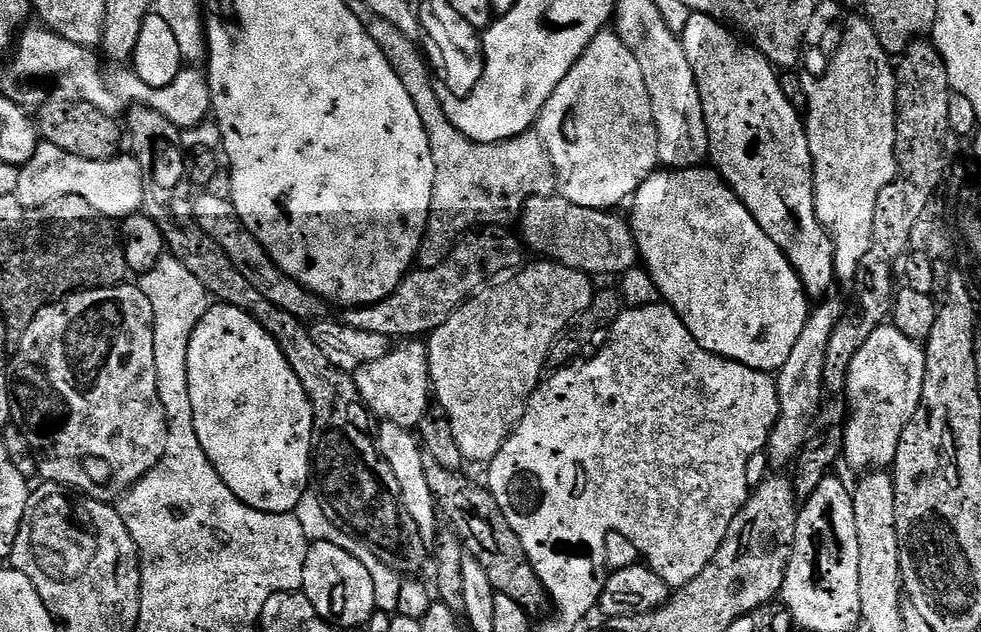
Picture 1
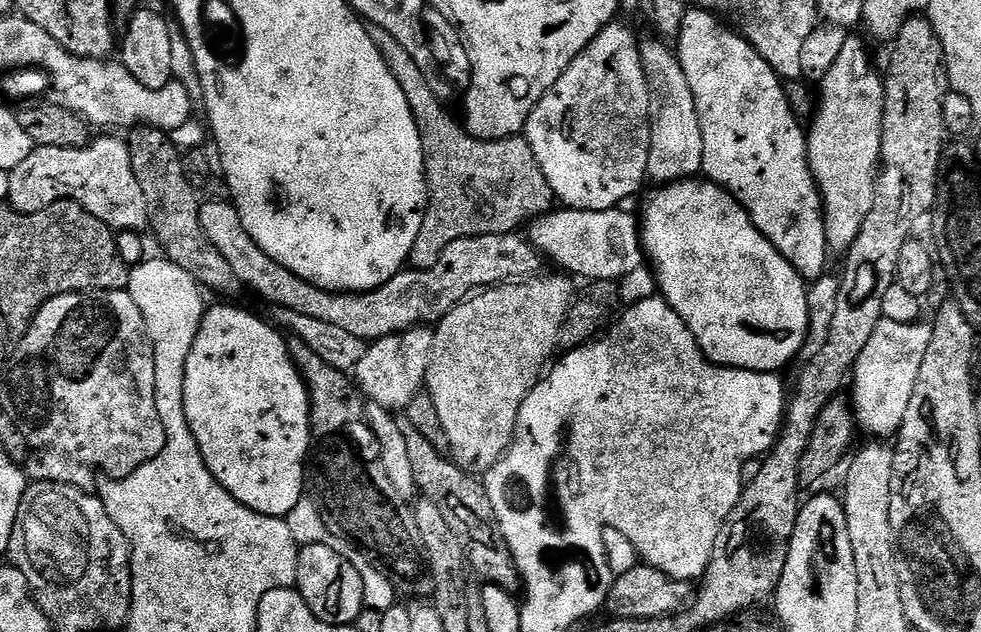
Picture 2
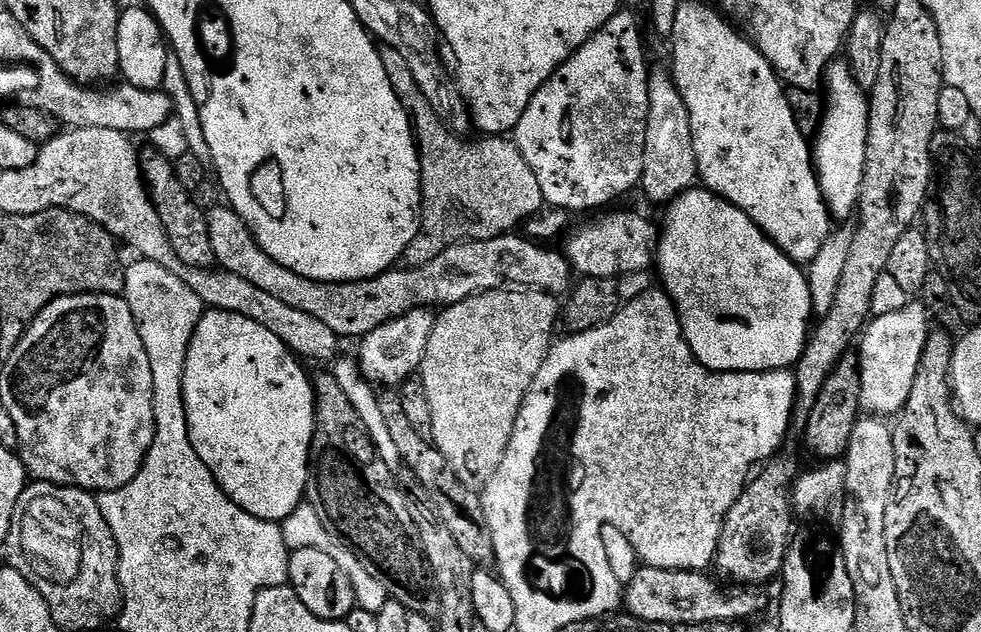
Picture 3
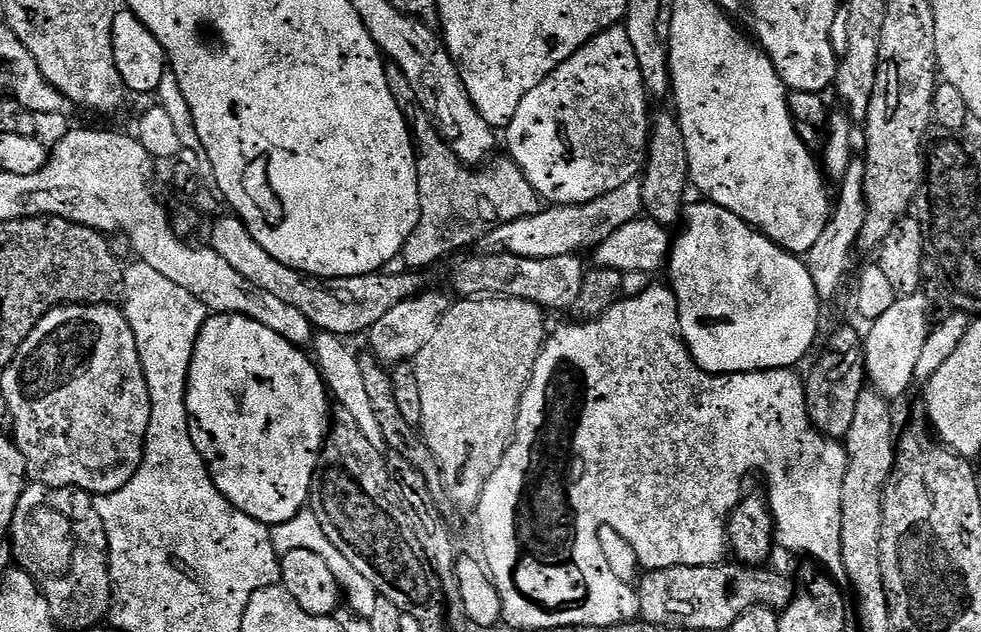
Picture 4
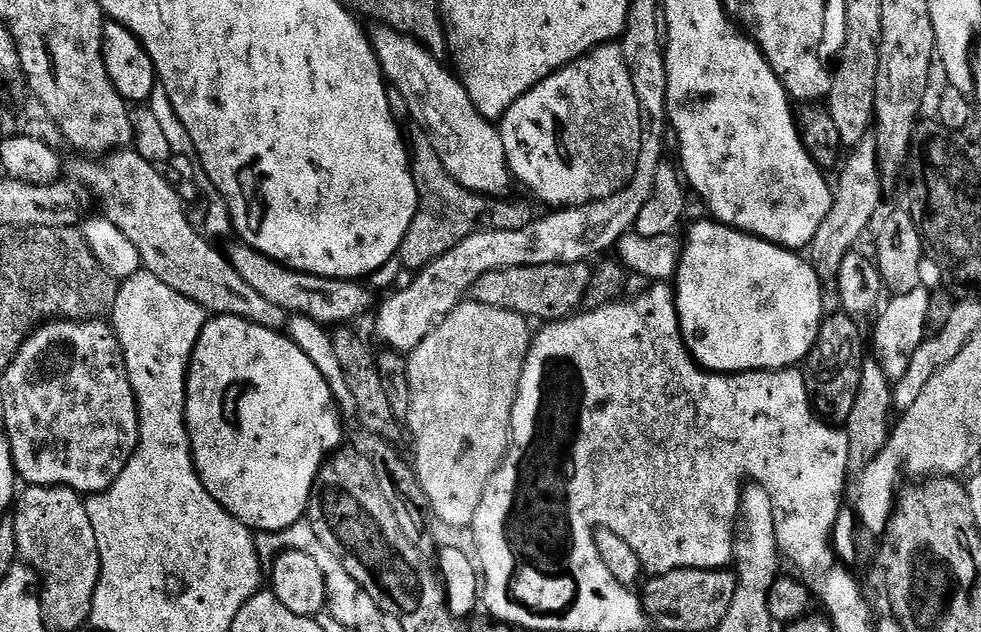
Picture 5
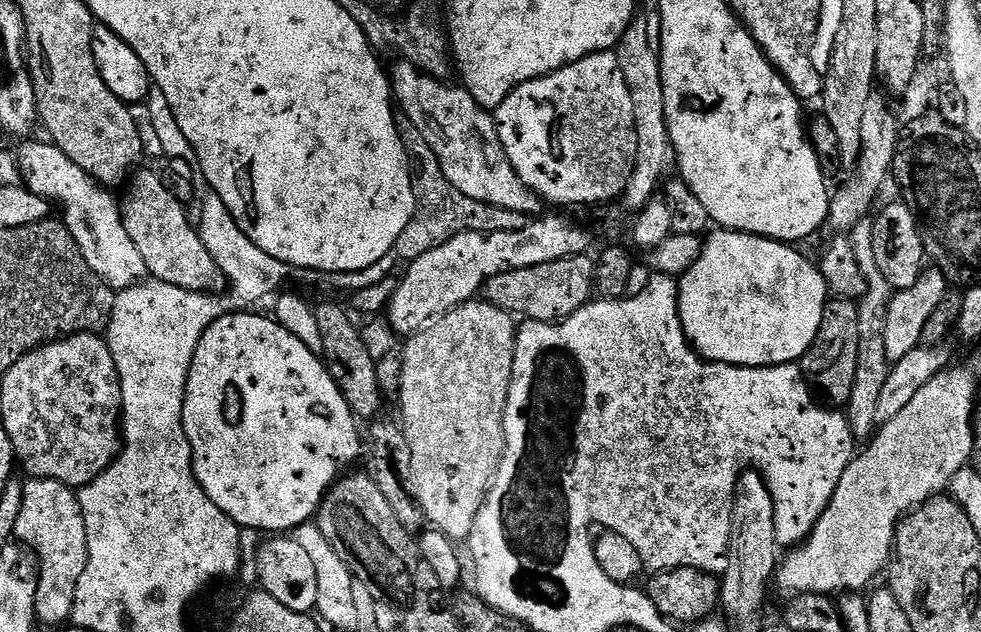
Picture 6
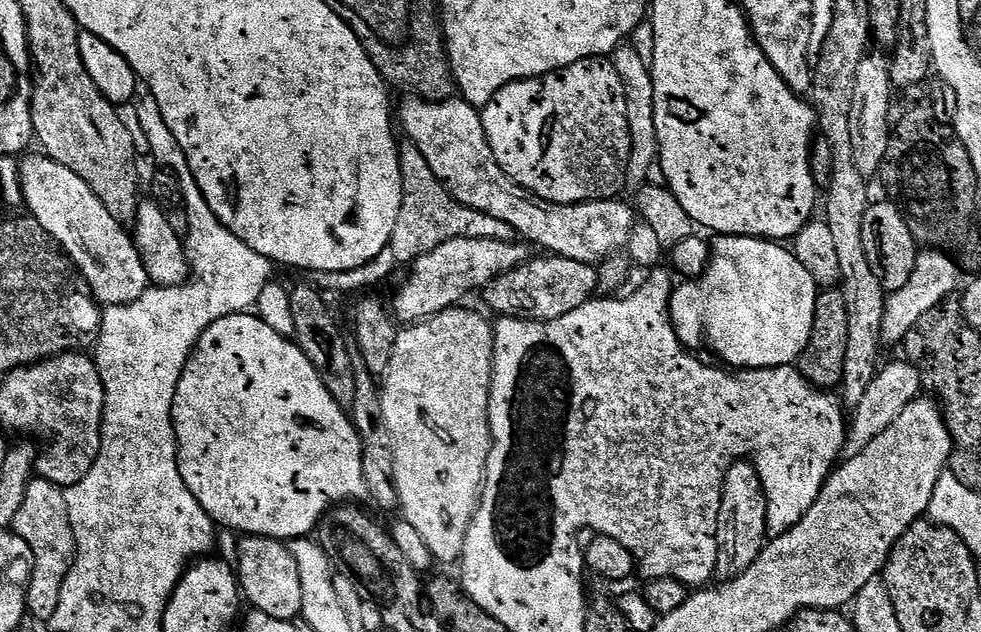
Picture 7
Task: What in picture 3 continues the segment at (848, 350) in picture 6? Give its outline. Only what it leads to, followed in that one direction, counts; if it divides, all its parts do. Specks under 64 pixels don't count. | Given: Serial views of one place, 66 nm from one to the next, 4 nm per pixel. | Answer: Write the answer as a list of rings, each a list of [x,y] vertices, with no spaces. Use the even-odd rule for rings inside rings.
[[[849,352],[836,364],[830,378],[819,392],[815,400],[814,410],[811,411],[807,426],[804,429],[806,442],[811,452],[820,457],[821,461],[834,462],[848,453],[850,437],[861,417],[861,378],[859,357]]]

